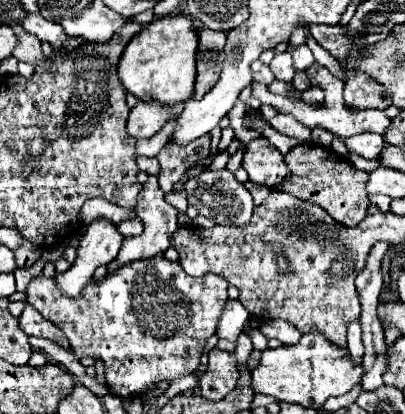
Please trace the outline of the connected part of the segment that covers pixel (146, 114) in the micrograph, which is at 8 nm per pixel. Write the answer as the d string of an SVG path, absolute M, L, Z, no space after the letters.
M138 101L128 117L128 133L136 139L150 139L170 119L174 119L182 111L184 111L184 103L176 103L172 107L166 107L166 105Z

